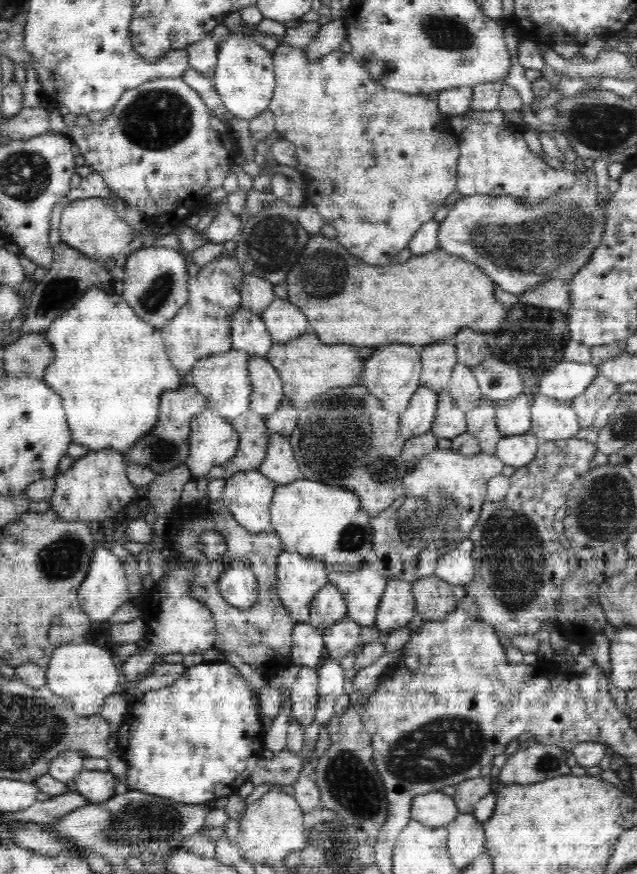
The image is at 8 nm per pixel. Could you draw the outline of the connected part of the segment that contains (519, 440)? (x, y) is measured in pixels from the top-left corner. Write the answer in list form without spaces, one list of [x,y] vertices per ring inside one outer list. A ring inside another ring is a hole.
[[[530,433],[502,437],[495,455],[506,465],[522,468],[536,458],[541,441]]]

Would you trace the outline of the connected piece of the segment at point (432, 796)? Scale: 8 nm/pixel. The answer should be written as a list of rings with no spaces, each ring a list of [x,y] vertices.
[[[441,790],[416,795],[411,802],[411,818],[428,827],[446,827],[459,813],[453,797]]]

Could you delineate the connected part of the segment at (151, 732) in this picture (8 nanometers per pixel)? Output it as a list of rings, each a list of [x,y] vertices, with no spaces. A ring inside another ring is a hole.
[[[228,661],[202,662],[188,667],[186,672],[170,686],[158,690],[149,690],[134,699],[132,705],[124,713],[121,725],[117,730],[117,750],[120,753],[120,758],[123,758],[127,764],[127,779],[125,782],[128,789],[166,797],[187,805],[206,804],[212,800],[216,801],[222,796],[229,797],[232,793],[236,793],[244,782],[249,780],[252,771],[262,758],[266,733],[262,725],[262,715],[259,712],[258,698],[256,698],[254,692],[248,689],[240,671]]]

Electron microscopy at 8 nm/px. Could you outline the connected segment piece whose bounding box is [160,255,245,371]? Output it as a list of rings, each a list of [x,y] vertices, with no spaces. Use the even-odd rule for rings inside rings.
[[[220,256],[200,267],[199,274],[190,276],[187,303],[160,329],[164,348],[172,365],[182,371],[190,370],[200,359],[232,350],[230,320],[241,307],[240,286],[245,272],[240,263],[230,257]]]

